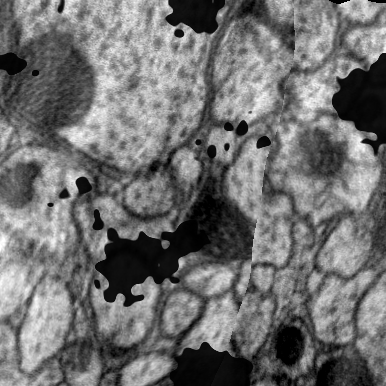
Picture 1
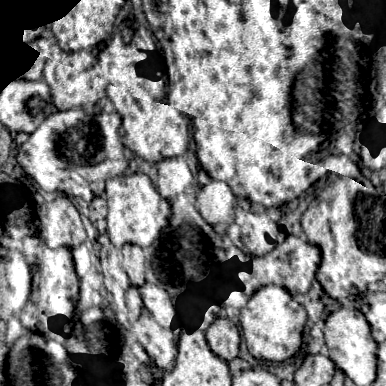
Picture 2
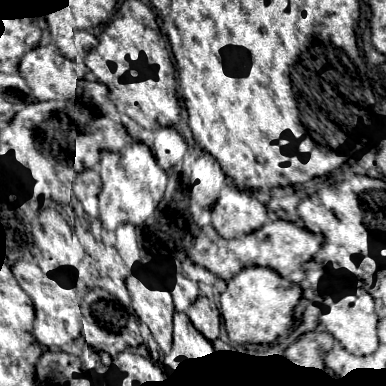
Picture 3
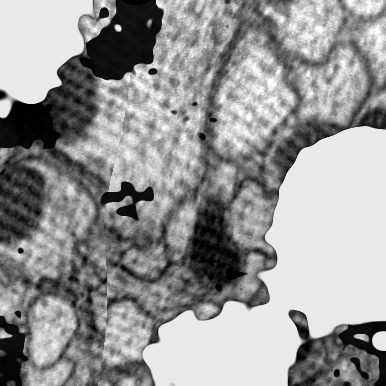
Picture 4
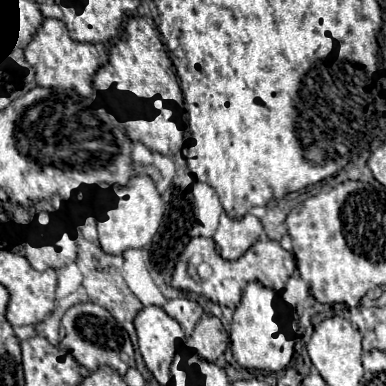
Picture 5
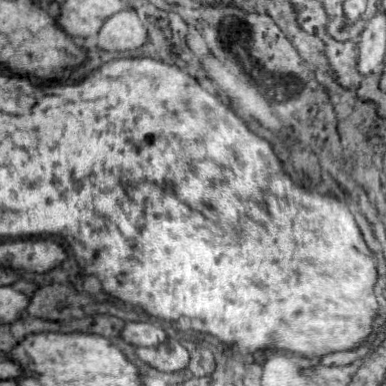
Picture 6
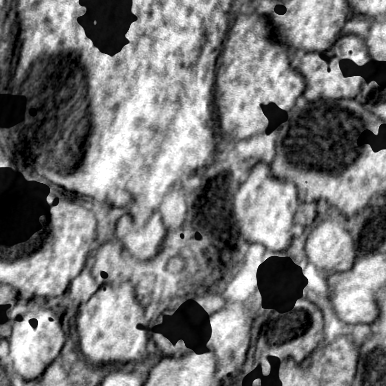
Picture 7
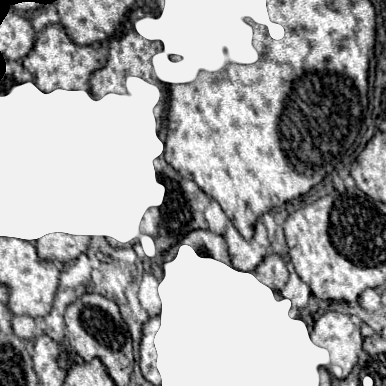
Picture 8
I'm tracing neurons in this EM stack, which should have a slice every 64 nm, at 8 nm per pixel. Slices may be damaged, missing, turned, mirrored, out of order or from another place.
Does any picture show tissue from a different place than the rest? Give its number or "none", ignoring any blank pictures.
6

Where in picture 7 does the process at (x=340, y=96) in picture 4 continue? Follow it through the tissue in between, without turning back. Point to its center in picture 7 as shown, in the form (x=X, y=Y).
(x=335, y=75)

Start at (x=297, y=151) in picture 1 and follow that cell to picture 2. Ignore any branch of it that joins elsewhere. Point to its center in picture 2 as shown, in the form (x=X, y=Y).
(x=73, y=155)

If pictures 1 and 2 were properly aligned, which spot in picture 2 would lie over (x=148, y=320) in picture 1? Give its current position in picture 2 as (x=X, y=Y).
(x=250, y=338)

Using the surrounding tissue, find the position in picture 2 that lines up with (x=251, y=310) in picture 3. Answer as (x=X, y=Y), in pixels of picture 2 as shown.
(x=271, y=330)

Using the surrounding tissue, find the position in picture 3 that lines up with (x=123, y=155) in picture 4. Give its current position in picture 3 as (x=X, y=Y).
(x=268, y=123)

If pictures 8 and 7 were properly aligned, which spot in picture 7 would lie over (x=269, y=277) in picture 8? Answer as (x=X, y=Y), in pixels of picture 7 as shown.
(x=113, y=269)

